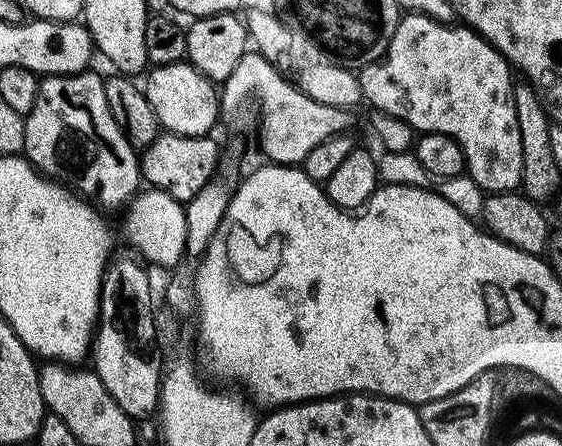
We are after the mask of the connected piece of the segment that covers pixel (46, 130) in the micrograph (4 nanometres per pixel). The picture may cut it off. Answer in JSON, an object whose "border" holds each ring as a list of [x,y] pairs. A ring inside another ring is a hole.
{"border":[[[88,68],[79,74],[49,74],[39,78],[33,108],[23,119],[22,153],[40,174],[60,184],[79,182],[78,193],[93,200],[96,207],[104,211],[122,211],[141,190],[139,154],[131,147],[129,140],[125,140],[121,128],[117,128],[117,120],[113,120],[113,112],[109,112],[109,100],[105,100],[103,87],[104,75],[94,74],[93,71],[94,69]]]}

